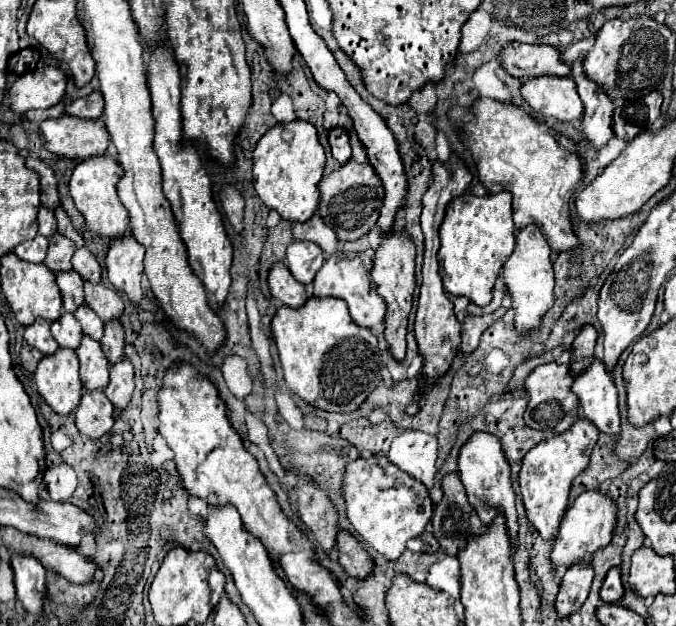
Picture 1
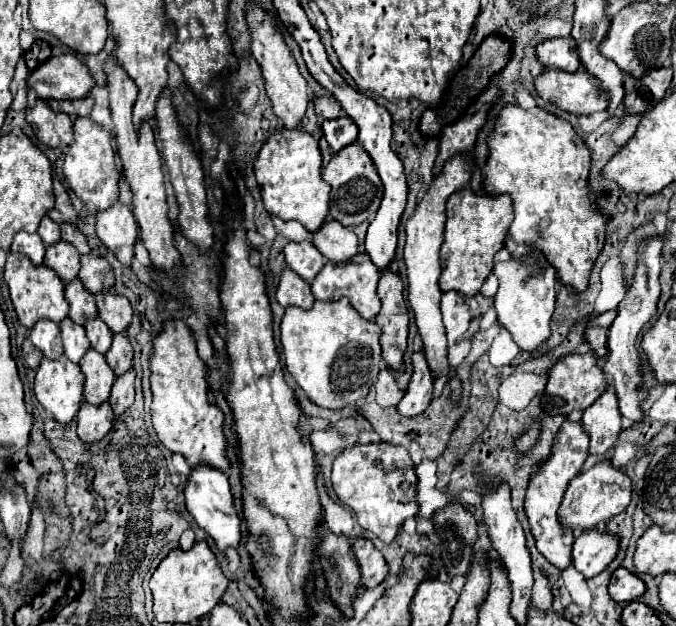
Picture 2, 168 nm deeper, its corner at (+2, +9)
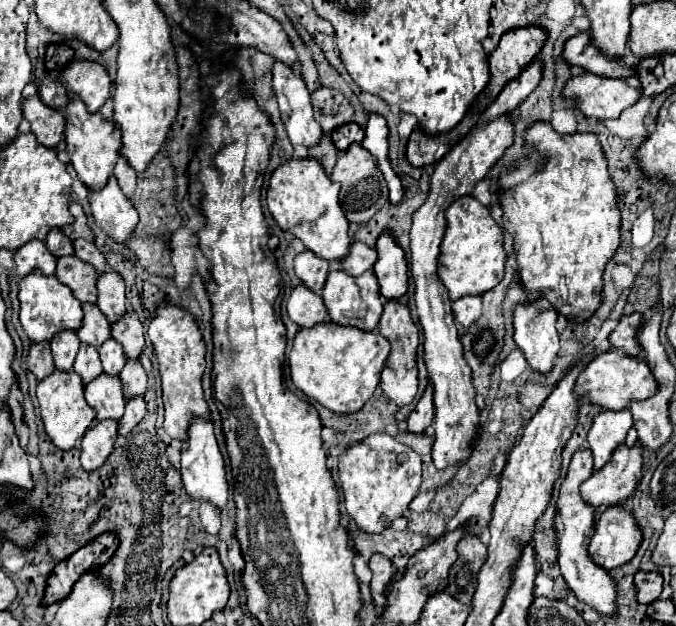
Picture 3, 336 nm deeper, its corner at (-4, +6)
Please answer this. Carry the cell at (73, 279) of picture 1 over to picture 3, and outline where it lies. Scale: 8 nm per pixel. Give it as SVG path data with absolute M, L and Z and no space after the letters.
M82 303L82 309L84 309L84 319L82 327L76 331L78 339L98 349L98 345L102 345L104 339L110 339L110 323L94 303Z

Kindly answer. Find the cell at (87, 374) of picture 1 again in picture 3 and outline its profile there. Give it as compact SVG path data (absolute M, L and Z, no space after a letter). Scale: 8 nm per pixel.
M100 373L86 383L86 401L96 411L96 419L120 419L124 413L124 395L120 377Z

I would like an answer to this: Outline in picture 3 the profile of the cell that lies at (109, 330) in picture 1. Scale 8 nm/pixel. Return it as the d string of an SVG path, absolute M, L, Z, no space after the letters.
M126 357L126 365L122 367L120 379L122 379L122 391L124 391L126 399L136 397L136 395L144 395L144 391L146 391L146 371L140 365L138 359Z

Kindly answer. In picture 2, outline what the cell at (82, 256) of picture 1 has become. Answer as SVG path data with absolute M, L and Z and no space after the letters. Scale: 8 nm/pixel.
M92 254L82 256L80 262L82 262L80 280L82 280L84 288L92 294L110 292L110 288L114 286L114 270L110 268L110 264L104 258L98 258Z

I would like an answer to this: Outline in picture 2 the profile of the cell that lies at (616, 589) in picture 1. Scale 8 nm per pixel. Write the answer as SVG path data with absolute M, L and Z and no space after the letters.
M620 568L612 574L610 580L610 596L612 600L620 602L620 604L628 604L636 598L640 598L646 592L646 584L632 572L628 572L626 568Z

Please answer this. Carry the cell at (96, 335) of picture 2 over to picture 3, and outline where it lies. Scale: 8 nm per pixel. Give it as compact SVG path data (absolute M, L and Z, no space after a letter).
M112 337L106 339L102 343L102 347L98 349L100 353L100 359L102 359L102 365L104 365L104 371L110 373L110 375L118 375L126 357L124 357L124 349L122 345L118 345L118 341L114 341Z

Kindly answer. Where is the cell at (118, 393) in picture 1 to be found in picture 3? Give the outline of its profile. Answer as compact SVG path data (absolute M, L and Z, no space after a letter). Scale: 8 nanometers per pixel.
M140 395L132 397L132 399L126 399L126 409L124 409L122 421L118 423L118 433L128 435L132 431L132 427L140 423L144 413L146 413L146 403L144 403L144 399Z

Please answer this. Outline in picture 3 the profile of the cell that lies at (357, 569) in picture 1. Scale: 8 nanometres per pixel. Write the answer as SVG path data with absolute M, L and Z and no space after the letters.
M380 553L372 555L370 569L372 569L372 581L370 581L372 599L378 607L382 607L386 601L386 589L388 589L392 577L396 575L396 569L394 569L392 561L388 557L382 557Z

